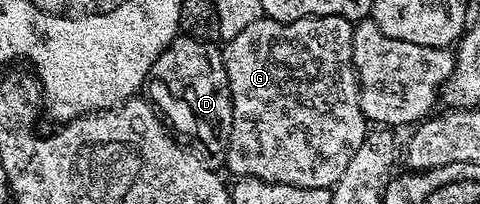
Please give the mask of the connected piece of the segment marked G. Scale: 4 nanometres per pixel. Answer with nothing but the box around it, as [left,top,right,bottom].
[222,16,369,188]

